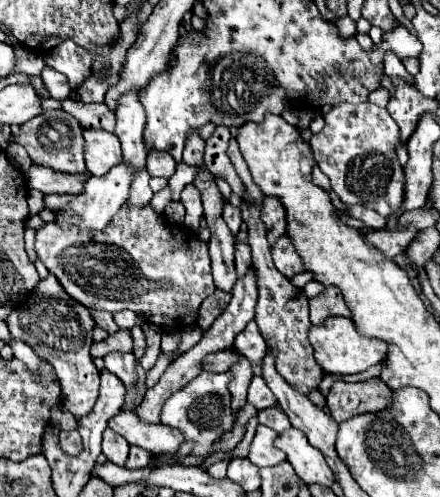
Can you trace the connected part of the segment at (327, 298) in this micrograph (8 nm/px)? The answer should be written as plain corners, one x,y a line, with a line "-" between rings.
326,287
318,297
310,299
310,321
312,321
312,325
322,325
324,319
330,315
350,317
350,309
346,307
338,287

